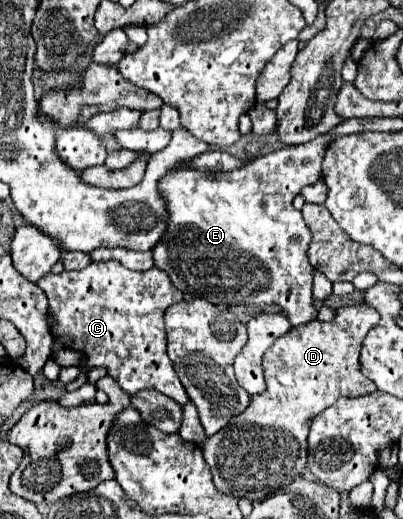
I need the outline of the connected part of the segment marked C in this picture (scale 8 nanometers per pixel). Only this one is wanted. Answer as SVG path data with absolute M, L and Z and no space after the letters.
M114 261L90 263L80 271L62 271L58 275L48 273L36 283L48 297L50 329L54 341L62 347L78 351L82 361L76 365L82 373L88 373L94 367L104 367L106 375L112 377L128 395L136 395L142 389L154 389L166 397L172 397L176 403L186 405L188 395L174 371L174 365L166 353L166 333L164 333L164 313L170 305L184 301L184 293L174 287L166 271L152 267L144 273L130 271Z

